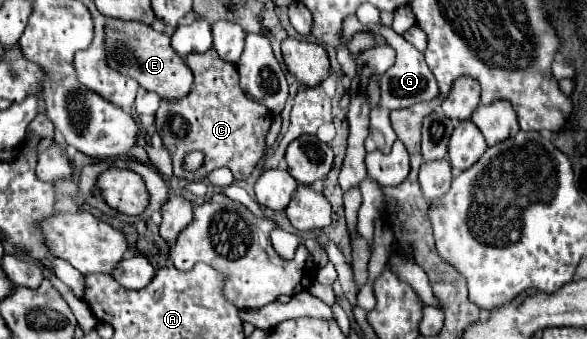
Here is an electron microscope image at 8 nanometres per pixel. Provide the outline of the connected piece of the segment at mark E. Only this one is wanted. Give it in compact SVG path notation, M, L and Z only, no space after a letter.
M108 19L106 55L110 67L116 67L120 73L136 79L146 91L160 95L160 99L182 99L192 91L192 71L186 61L172 51L170 37L144 23L120 23L116 19Z

